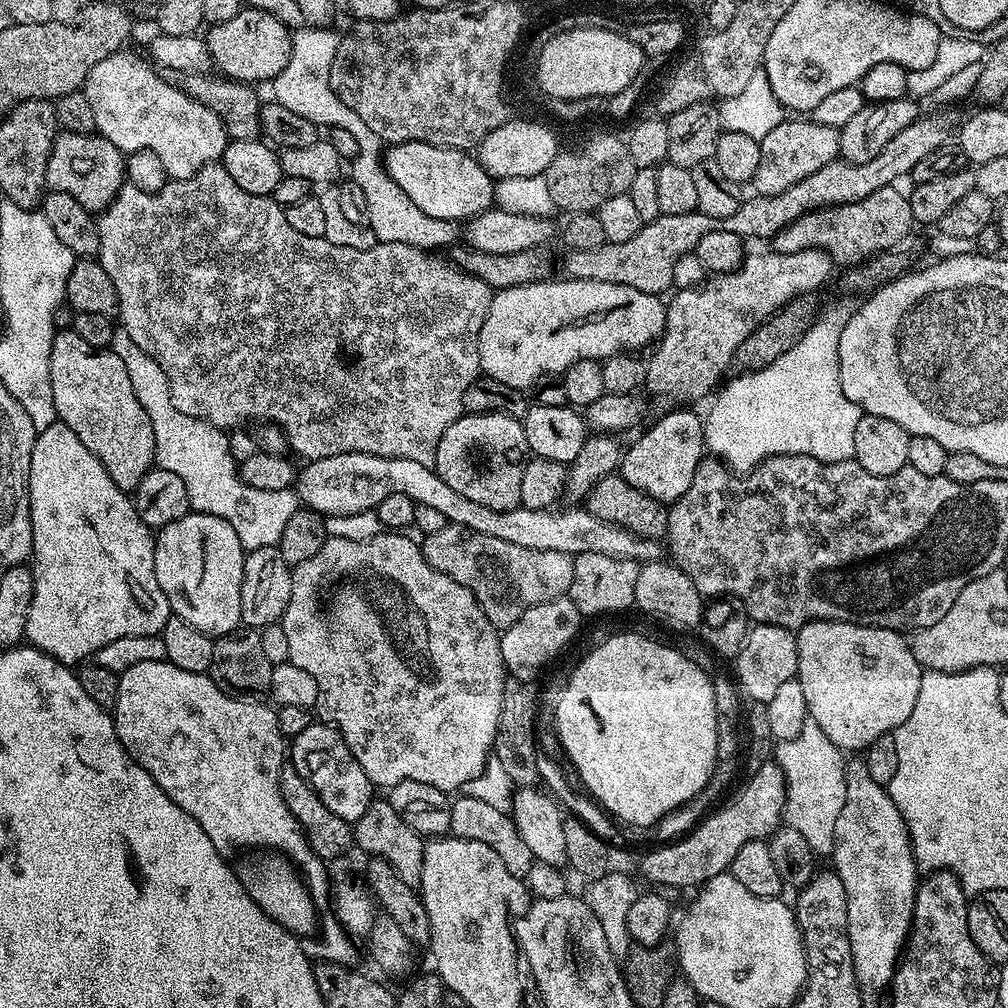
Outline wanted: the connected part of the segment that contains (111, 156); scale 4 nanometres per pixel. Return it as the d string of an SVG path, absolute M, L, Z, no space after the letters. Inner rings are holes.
M61 131L55 142L52 143L50 158L46 162L45 185L53 192L68 193L79 205L93 214L104 211L108 204L116 196L122 184L125 183L124 161L125 153L121 152L114 142L110 142L99 134L88 135L86 133L76 133Z

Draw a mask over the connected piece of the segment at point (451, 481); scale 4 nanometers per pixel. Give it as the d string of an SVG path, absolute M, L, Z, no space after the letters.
M487 412L486 414L461 414L442 434L436 451L435 469L446 482L446 486L458 490L470 502L478 502L481 506L490 506L490 510L510 510L520 507L522 494L522 470L529 459L528 443L523 423L517 417Z

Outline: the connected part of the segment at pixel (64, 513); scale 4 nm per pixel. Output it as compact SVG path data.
M57 422L38 433L30 454L28 501L32 515L30 567L34 598L24 634L31 647L66 665L76 666L95 657L106 642L134 634L159 636L163 633L172 607L166 602L166 594L162 594L162 586L158 586L154 574L153 529L142 522L133 497L114 486L102 462L78 442L78 434L70 426Z

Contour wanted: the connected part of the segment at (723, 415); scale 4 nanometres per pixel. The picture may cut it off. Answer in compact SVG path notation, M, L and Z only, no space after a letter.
M830 305L825 312L823 309L817 315L816 321L812 323L810 330L806 330L806 334L802 334L801 340L777 361L771 362L764 369L737 375L737 380L729 379L715 393L716 401L708 416L703 417L707 451L713 457L723 460L737 474L751 472L757 464L770 456L809 456L821 460L823 464L853 459L854 430L858 430L862 413L857 404L850 402L850 398L842 394L838 366L838 342L849 315L850 308L846 305Z

